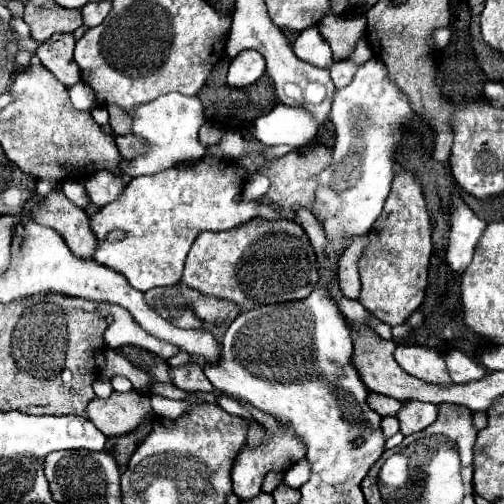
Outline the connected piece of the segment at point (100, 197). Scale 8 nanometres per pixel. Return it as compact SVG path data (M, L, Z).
M109 171L95 173L93 177L89 177L85 187L91 203L97 207L105 207L113 203L115 199L121 197L121 191L125 189L125 185L121 183L121 175L115 175Z

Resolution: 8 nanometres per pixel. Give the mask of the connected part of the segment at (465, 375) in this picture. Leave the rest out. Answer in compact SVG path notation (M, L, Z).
M463 351L447 353L447 369L451 373L453 383L469 383L469 381L477 381L485 377L485 367L481 367Z

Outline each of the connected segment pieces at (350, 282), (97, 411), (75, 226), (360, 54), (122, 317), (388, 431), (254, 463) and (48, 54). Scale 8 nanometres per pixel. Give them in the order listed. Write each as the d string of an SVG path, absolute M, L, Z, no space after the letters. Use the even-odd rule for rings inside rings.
M359 235L357 239L353 239L353 243L345 249L345 255L341 255L341 263L339 263L339 287L343 291L345 297L357 299L359 295L359 273L357 273L357 259L361 257L361 251L365 249L369 239L367 235Z
M137 391L113 393L109 399L93 399L87 417L105 437L121 437L135 431L143 421L153 419L149 397Z
M51 191L31 209L31 215L39 225L55 229L73 255L81 259L91 259L97 239L89 229L89 217L61 191Z
M359 39L359 41L357 41L357 47L355 47L353 55L351 55L351 59L357 61L357 63L365 63L365 61L369 61L371 57L373 57L373 51L371 51L367 39Z
M113 307L113 321L105 329L103 339L105 339L105 345L109 349L119 349L125 345L137 345L141 349L155 353L157 357L161 357L165 361L179 353L177 345L165 343L165 341L149 335L139 323L135 323L133 315L129 315L129 311L125 311L123 307Z
M383 417L383 419L381 419L381 431L383 431L385 439L393 437L393 435L399 431L399 423L397 423L397 419L395 419L395 417Z
M281 425L279 433L277 433L277 435L267 435L267 437L265 437L265 443L263 443L261 447L257 447L257 449L245 447L245 449L237 455L235 467L233 467L233 475L231 475L231 479L233 479L233 493L235 493L239 499L243 499L243 501L245 501L245 499L253 499L253 497L261 491L263 477L265 477L269 471L275 471L275 473L287 471L293 463L301 461L303 457L305 457L305 447L301 445L301 441Z
M61 33L61 35L53 35L51 39L47 39L35 49L35 55L39 57L39 61L65 87L73 87L81 79L79 67L73 61L73 47L75 47L75 37Z

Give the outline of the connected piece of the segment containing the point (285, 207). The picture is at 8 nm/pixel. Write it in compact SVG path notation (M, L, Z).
M305 145L305 147L293 149L285 157L273 159L269 165L263 165L259 169L259 173L271 181L269 193L265 193L263 197L269 203L273 203L275 207L279 207L281 213L285 213L285 211L295 213L297 207L313 209L313 199L317 193L317 175L331 163L331 155L333 155L333 151L325 145Z

